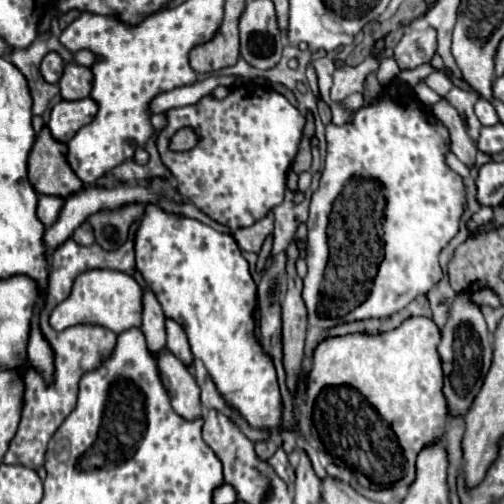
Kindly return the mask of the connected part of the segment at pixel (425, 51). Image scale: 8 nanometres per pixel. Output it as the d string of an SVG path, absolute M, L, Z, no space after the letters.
M432 28L406 30L402 40L394 48L394 60L402 70L426 64L432 60L434 54L436 54L436 32Z

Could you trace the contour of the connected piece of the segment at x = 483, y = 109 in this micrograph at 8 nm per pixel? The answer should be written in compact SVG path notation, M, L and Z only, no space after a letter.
M480 98L480 100L476 102L474 112L476 112L478 120L482 122L482 126L492 126L492 124L498 124L498 122L500 122L500 118L498 118L496 108L492 106L492 102L488 102L488 100L484 100L484 98Z

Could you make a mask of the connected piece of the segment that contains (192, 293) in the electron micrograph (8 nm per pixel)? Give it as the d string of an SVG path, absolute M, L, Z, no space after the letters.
M146 204L134 244L136 268L154 290L166 318L184 326L194 358L204 362L226 402L252 426L278 432L282 412L276 370L252 334L256 284L234 236L192 218L168 214L158 204Z

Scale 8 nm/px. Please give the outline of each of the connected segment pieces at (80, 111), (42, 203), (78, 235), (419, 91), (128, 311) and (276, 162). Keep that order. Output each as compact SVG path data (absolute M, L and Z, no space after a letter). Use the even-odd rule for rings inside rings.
M82 98L82 100L62 100L52 108L48 128L58 142L68 142L82 126L90 124L98 112L96 100Z
M40 194L40 196L38 196L38 218L40 218L40 222L42 222L46 228L50 228L50 226L58 220L62 206L64 206L64 198Z
M82 222L82 224L74 230L72 238L74 238L78 244L82 244L82 246L94 244L94 232L92 232L92 228L90 228L88 222Z
M421 80L415 88L416 97L424 104L434 105L435 103L439 102L442 97L439 96L436 92L430 89L424 81Z
M94 268L82 272L74 280L70 296L54 308L50 316L50 326L54 330L66 330L76 324L98 324L120 334L128 328L140 326L140 314L142 314L142 288L138 286L138 282L126 272Z
M234 86L230 94L222 100L210 94L192 106L168 110L166 118L168 124L160 130L156 140L158 154L162 158L162 164L178 182L178 194L182 198L188 198L198 210L234 232L238 228L250 228L254 222L262 220L272 208L282 204L286 190L286 172L298 152L304 128L302 112L294 108L282 94L258 86ZM186 126L196 132L198 144L194 146L194 150L188 152L170 152L170 138Z

